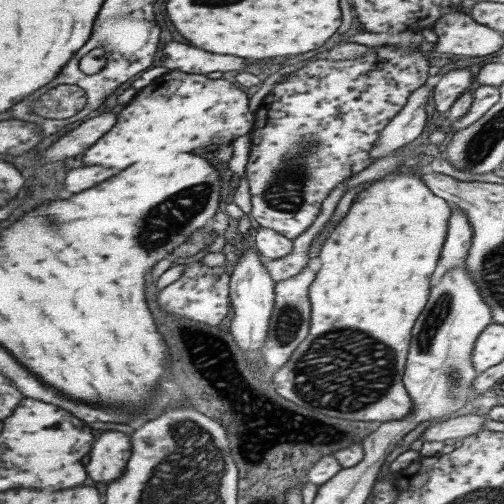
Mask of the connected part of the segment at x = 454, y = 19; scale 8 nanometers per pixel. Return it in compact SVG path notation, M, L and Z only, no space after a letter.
M465 12L441 16L433 24L433 32L439 38L435 44L437 52L451 52L465 58L475 58L489 56L503 48L503 32L475 22Z

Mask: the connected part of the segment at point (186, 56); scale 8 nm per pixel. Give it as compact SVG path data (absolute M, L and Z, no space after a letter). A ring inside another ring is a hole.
M169 42L163 48L163 66L169 70L179 70L185 74L209 74L209 72L231 72L231 70L243 70L245 60L237 56L221 56L211 54L201 48L193 48L179 42Z

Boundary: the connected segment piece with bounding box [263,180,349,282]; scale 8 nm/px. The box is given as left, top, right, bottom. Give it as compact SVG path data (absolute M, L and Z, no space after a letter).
M347 180L339 182L337 188L333 188L333 192L331 192L331 194L327 196L327 200L323 202L321 214L319 214L319 218L315 220L315 224L311 224L309 230L305 230L301 236L297 236L295 240L291 240L291 252L289 252L287 256L277 258L277 260L263 260L265 270L269 272L269 276L271 276L275 282L285 280L285 278L291 278L291 276L299 274L307 264L311 264L311 262L307 260L305 252L307 252L309 244L313 242L315 234L317 234L317 232L323 228L323 224L333 216L333 212L335 212L335 208L337 208L339 200L343 198L343 194L345 194L347 190L349 190L349 188L347 188Z

